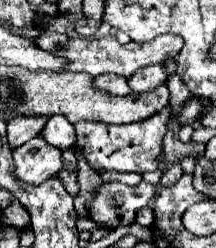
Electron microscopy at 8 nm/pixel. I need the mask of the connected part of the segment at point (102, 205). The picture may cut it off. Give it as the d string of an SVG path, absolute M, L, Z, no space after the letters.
M120 182L102 184L98 196L88 204L92 220L116 228L118 224L132 224L140 208L150 206L156 198L158 188L154 184L142 182L134 188Z

